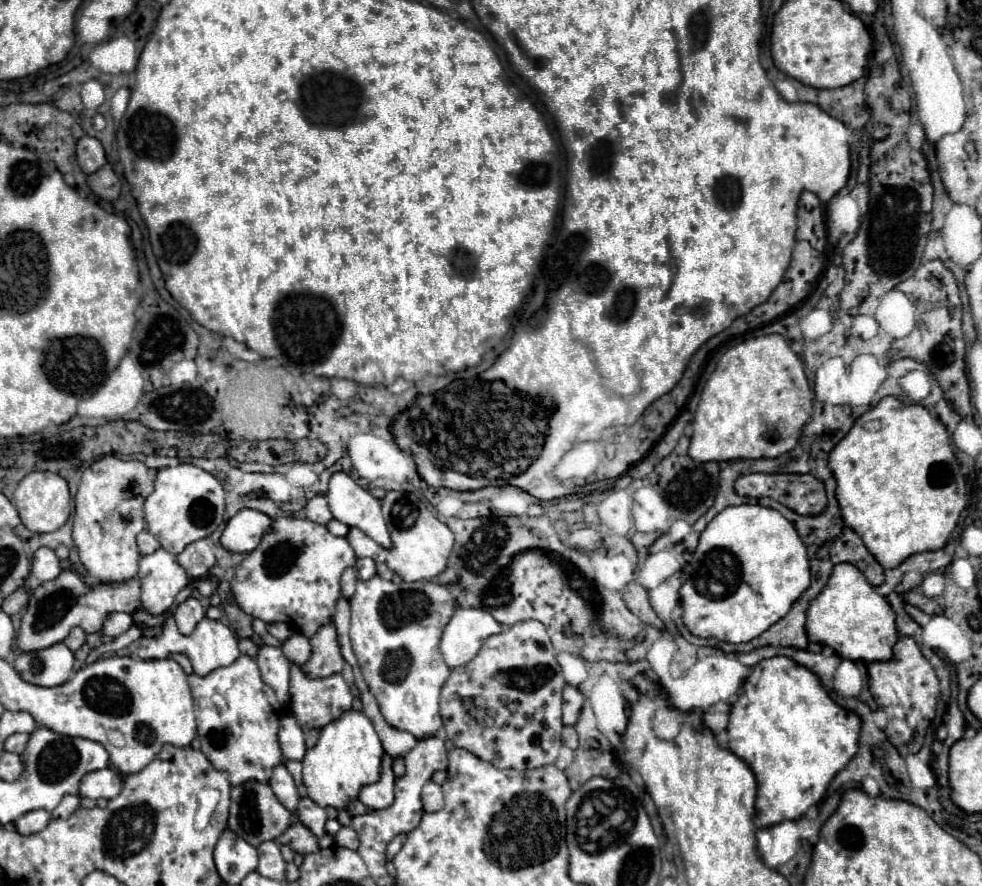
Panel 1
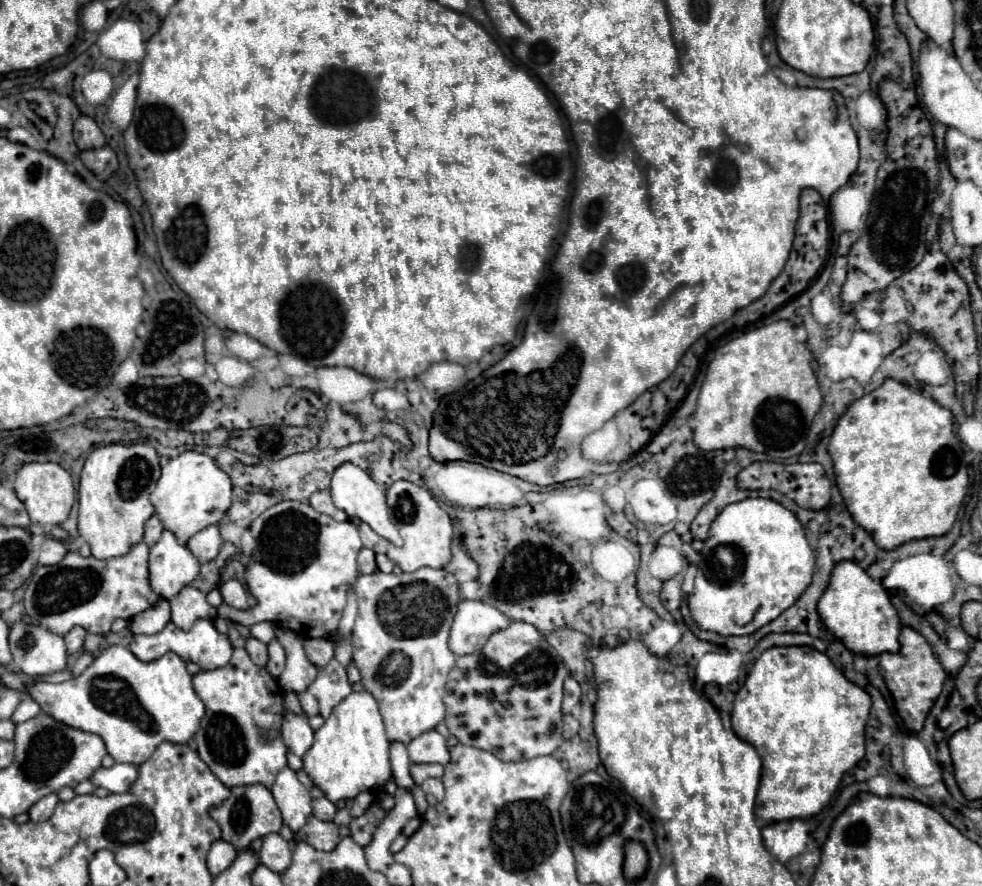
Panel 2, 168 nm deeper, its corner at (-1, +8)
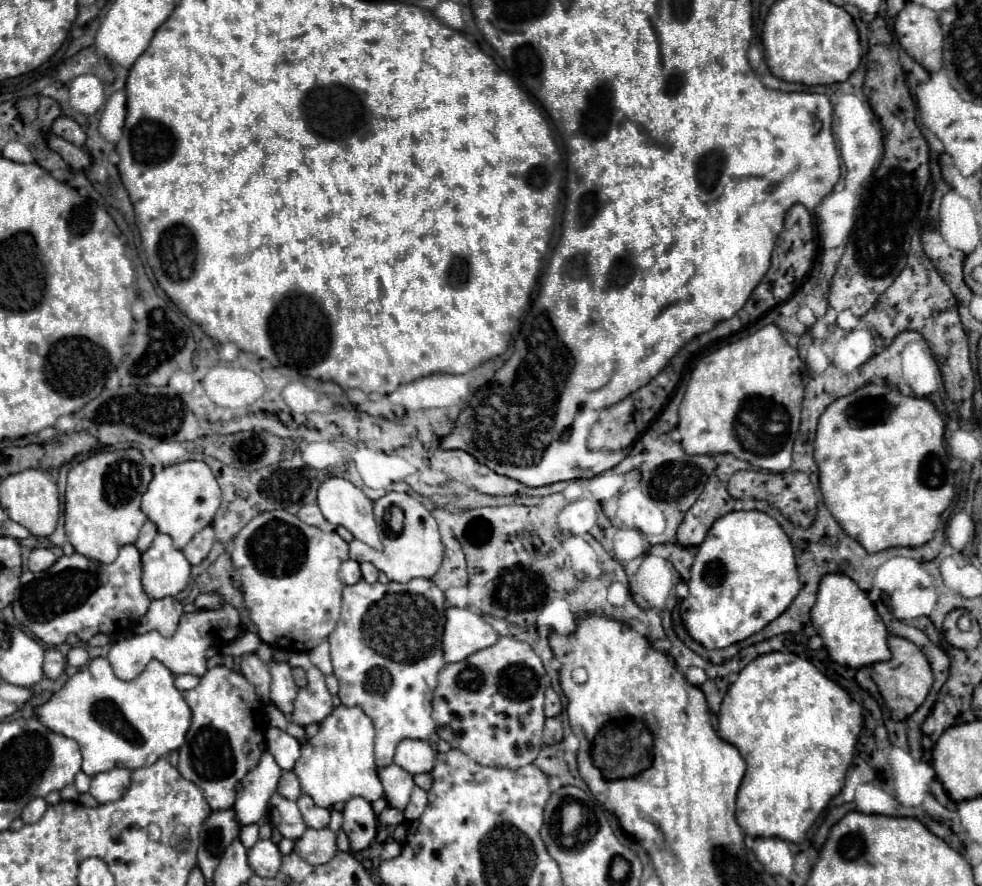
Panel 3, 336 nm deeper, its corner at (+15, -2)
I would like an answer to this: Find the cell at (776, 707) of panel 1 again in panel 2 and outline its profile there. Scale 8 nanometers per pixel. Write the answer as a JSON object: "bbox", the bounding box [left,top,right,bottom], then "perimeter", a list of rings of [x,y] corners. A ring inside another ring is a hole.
{"bbox":[732,648,870,822],"perimeter":[[[768,648],[738,690],[732,730],[762,752],[756,816],[768,822],[812,818],[836,792],[844,772],[864,756],[864,726],[870,696],[848,682],[826,654],[806,648]]]}

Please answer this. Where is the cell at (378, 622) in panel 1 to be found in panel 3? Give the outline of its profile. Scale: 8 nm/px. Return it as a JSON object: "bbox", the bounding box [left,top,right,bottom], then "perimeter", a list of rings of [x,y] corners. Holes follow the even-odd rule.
{"bbox":[328,578,446,768],"perimeter":[[[414,578],[408,584],[388,582],[388,584],[368,584],[360,580],[354,586],[344,586],[342,596],[342,616],[336,630],[328,636],[330,656],[334,666],[334,676],[340,682],[338,698],[344,706],[358,706],[368,714],[376,728],[376,764],[380,768],[390,766],[394,760],[394,750],[404,738],[422,738],[428,740],[436,730],[432,720],[432,692],[436,688],[438,672],[446,666],[442,652],[442,632],[444,632],[444,592],[426,578]],[[390,654],[424,654],[416,662],[396,662]]]}

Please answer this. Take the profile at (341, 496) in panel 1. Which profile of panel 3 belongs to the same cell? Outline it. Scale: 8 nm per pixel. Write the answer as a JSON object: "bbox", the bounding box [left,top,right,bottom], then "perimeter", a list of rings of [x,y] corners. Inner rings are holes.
{"bbox":[318,478,382,550],"perimeter":[[[328,478],[328,480],[324,480],[320,490],[318,490],[318,506],[320,506],[324,518],[330,524],[344,526],[354,534],[356,540],[362,540],[364,544],[368,544],[368,546],[372,546],[376,550],[382,550],[378,524],[376,524],[374,514],[372,514],[374,502],[360,488],[356,488],[350,480],[344,480],[344,478]]]}

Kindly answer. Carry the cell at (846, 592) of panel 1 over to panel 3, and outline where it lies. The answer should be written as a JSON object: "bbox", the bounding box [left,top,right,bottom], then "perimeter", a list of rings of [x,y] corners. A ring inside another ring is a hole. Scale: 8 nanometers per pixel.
{"bbox":[812,574,890,668],"perimeter":[[[826,574],[822,578],[818,588],[818,600],[812,608],[812,622],[818,636],[824,640],[830,658],[838,664],[850,668],[864,668],[890,658],[890,650],[886,644],[888,632],[880,614],[876,612],[868,594],[844,574]]]}

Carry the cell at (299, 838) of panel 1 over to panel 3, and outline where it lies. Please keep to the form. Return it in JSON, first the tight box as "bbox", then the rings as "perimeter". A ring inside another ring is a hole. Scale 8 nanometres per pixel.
{"bbox":[294,828,338,864],"perimeter":[[[308,828],[300,840],[294,842],[294,852],[300,854],[308,864],[326,864],[338,852],[336,848],[336,832],[330,828],[312,830]]]}

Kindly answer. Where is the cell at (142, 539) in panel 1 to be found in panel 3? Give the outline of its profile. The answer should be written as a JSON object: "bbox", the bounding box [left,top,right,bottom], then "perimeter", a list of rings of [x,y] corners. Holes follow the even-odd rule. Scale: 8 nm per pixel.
{"bbox":[136,520,158,552],"perimeter":[[[146,520],[146,524],[142,526],[142,532],[140,532],[140,538],[138,538],[138,542],[136,542],[136,548],[138,548],[140,552],[146,552],[148,546],[152,544],[152,540],[154,540],[156,534],[158,534],[158,530],[156,530],[154,522]]]}

